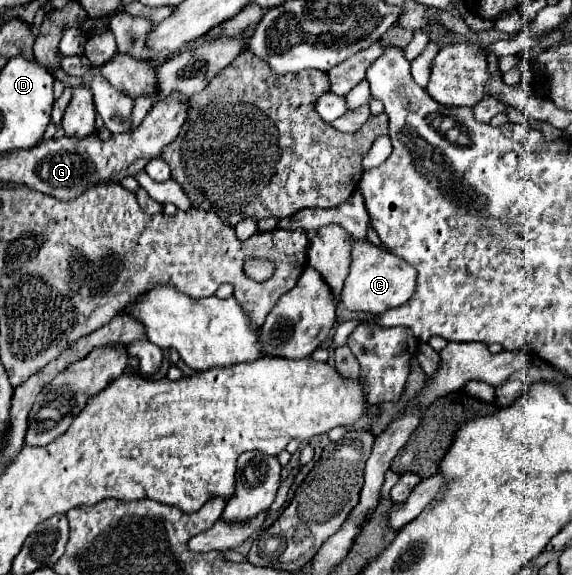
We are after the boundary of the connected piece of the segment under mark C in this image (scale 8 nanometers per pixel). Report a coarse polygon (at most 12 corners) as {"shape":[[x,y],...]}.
{"shape":[[354,242],[340,300],[384,314],[406,304],[418,272],[406,260]]}

